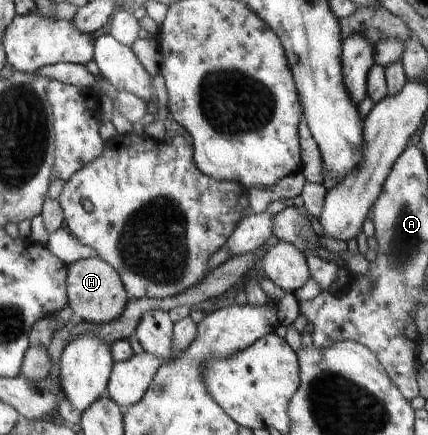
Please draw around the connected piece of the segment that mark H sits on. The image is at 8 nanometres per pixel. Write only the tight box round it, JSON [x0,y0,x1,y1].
[67,257,128,324]

